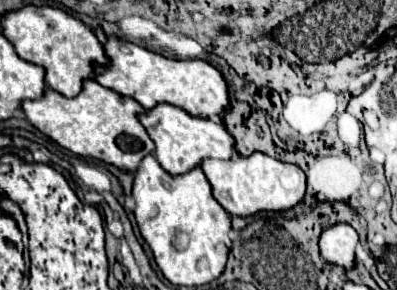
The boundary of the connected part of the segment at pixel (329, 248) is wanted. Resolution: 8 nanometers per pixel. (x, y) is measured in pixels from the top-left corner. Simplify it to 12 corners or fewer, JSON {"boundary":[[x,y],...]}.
{"boundary":[[346,223],[324,229],[322,257],[346,271],[356,267],[358,233]]}

